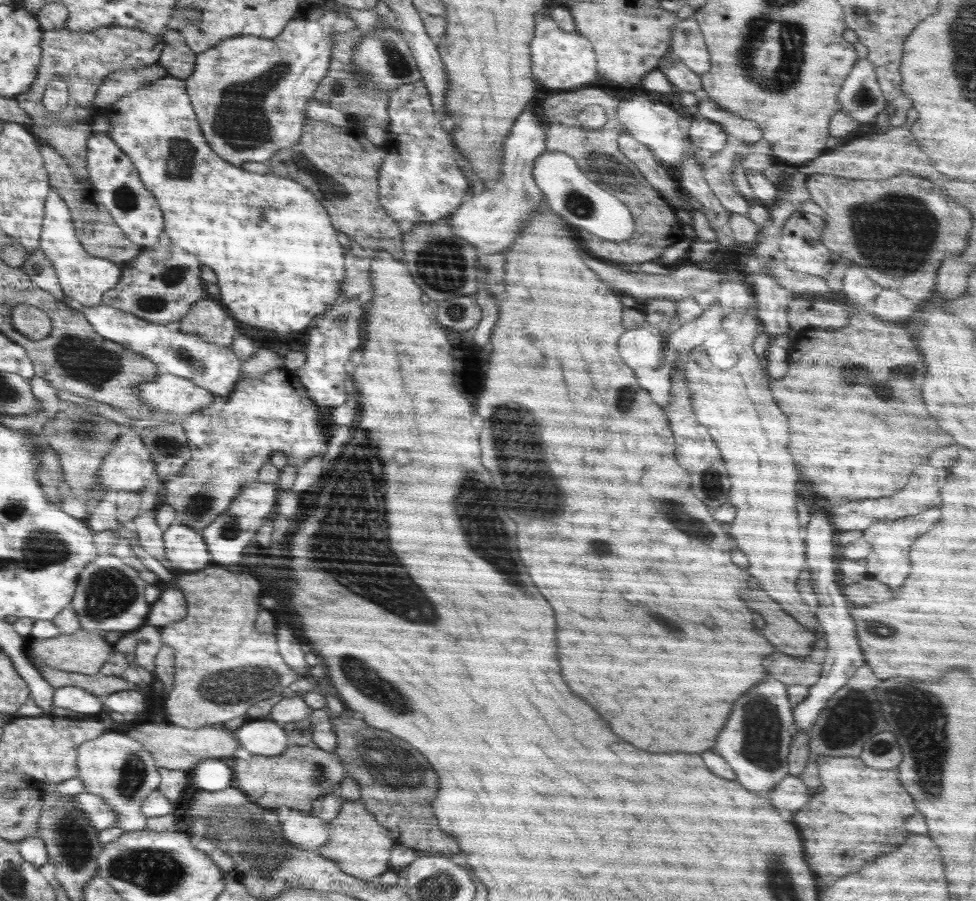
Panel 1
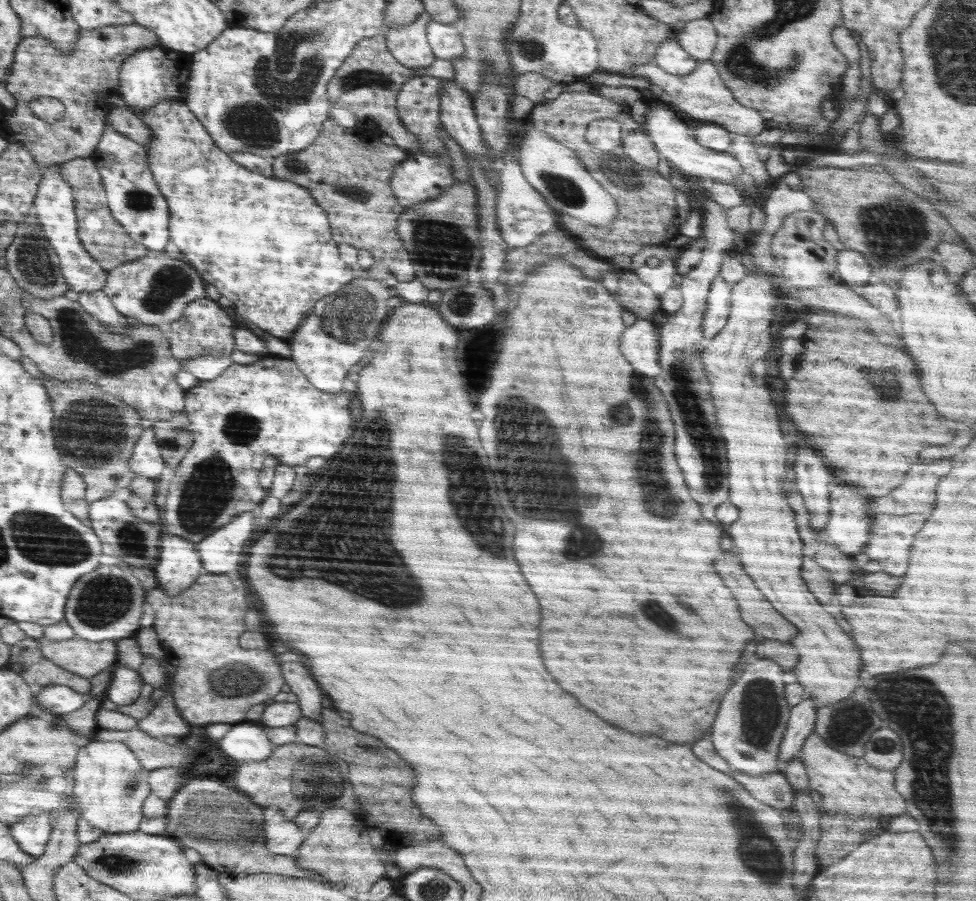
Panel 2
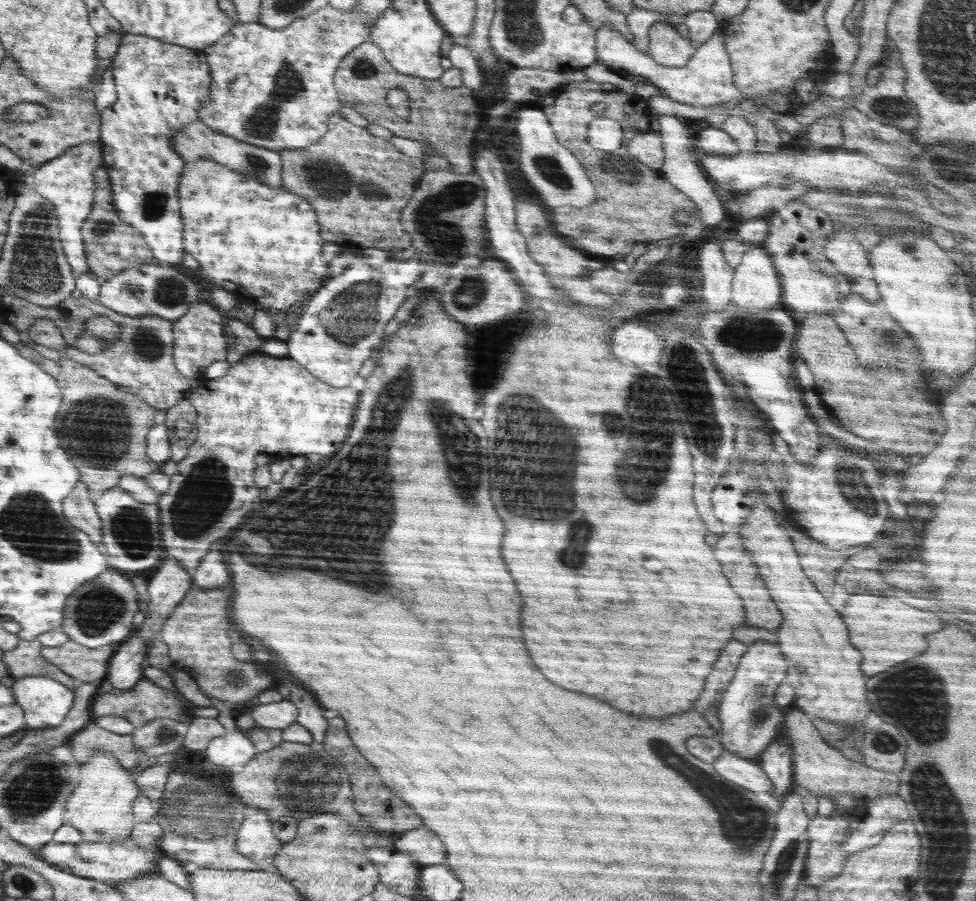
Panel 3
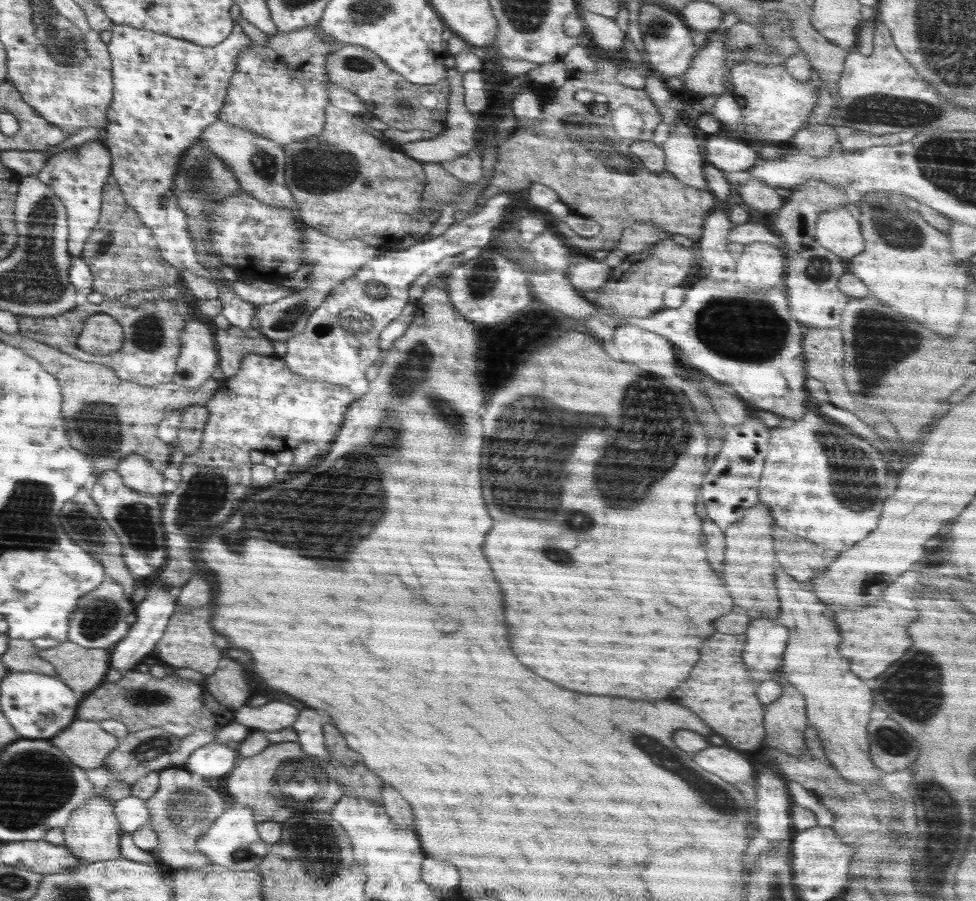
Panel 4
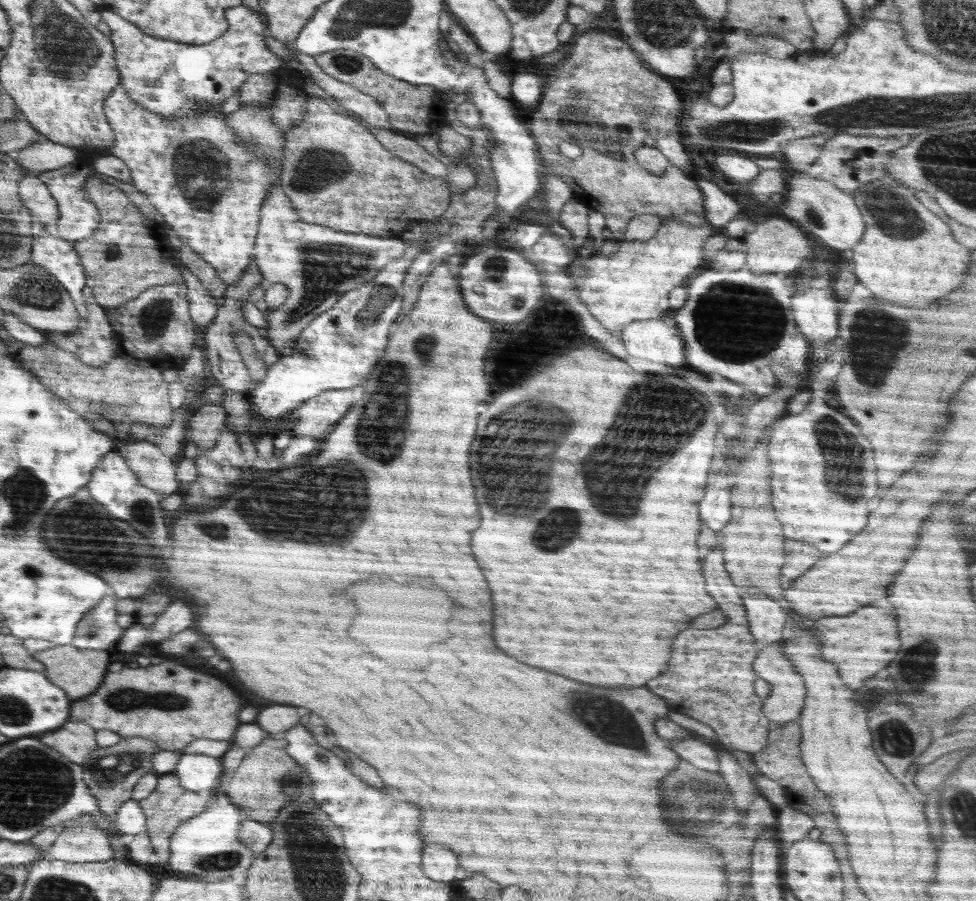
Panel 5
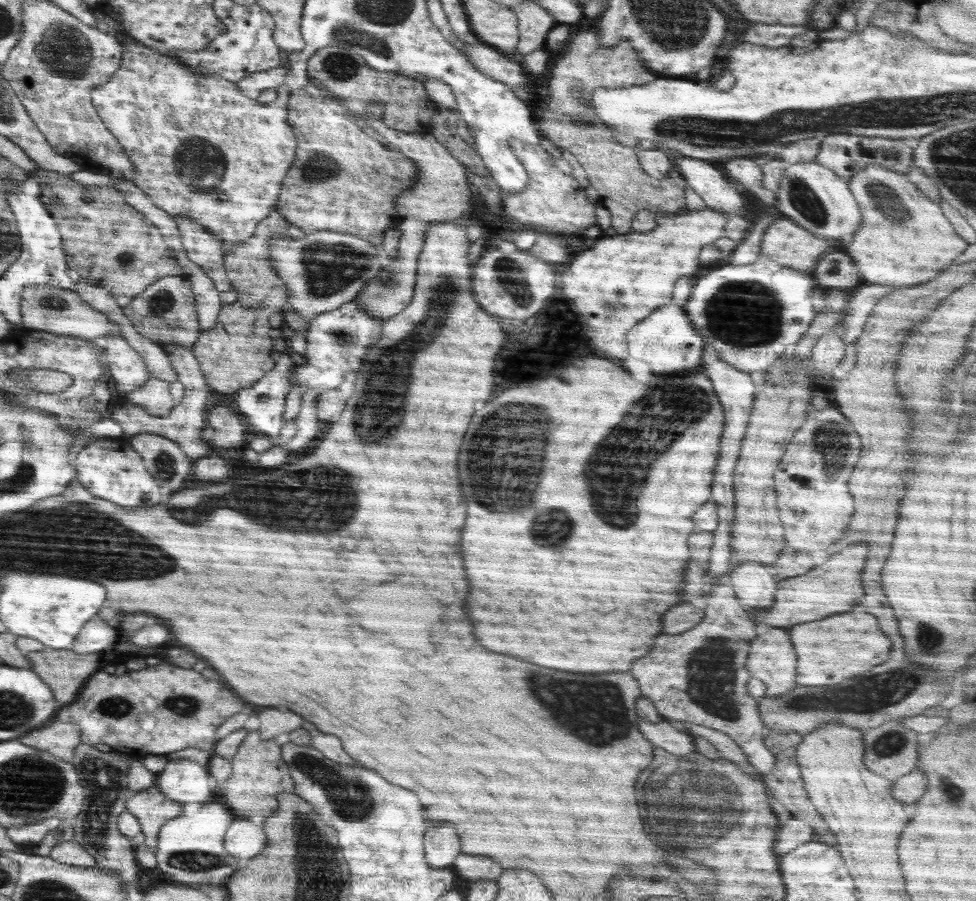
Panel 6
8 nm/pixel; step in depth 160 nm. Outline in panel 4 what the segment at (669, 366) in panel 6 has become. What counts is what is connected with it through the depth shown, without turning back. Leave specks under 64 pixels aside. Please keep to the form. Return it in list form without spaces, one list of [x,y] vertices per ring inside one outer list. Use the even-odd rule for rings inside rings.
[[[616,326],[614,343],[610,336],[603,339],[604,350],[616,361],[639,363],[644,371],[650,371],[650,362],[672,362],[677,348],[667,339],[639,326]]]

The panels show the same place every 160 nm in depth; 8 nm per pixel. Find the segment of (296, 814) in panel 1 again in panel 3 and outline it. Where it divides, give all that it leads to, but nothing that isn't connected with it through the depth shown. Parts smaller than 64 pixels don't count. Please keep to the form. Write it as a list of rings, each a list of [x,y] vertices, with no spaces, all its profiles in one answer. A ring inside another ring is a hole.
[[[256,808],[245,816],[236,832],[236,850],[250,861],[260,866],[260,870],[277,873],[273,866],[274,855],[284,842],[280,842],[272,832],[271,820],[264,818],[264,809]]]

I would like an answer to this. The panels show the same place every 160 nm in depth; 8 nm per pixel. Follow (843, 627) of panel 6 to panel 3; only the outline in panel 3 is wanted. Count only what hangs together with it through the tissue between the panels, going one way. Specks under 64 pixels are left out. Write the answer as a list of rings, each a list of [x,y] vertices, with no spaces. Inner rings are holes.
[[[864,592],[864,594],[850,596],[848,604],[840,610],[840,614],[848,626],[848,632],[850,632],[850,642],[852,642],[852,646],[856,646],[860,650],[860,654],[864,658],[862,672],[866,676],[874,676],[878,672],[888,670],[890,666],[916,658],[920,652],[926,650],[924,634],[936,632],[942,628],[942,620],[934,612],[928,612],[932,607],[932,594],[928,593],[928,599],[921,599],[918,604],[918,597],[913,597],[909,593],[902,598],[902,602],[898,602],[898,600],[894,602],[890,598],[890,604],[886,604],[886,598]],[[902,602],[906,604],[902,604]],[[912,606],[916,608],[912,608]],[[920,608],[928,610],[920,610]],[[880,610],[882,610],[882,622],[878,620]]]

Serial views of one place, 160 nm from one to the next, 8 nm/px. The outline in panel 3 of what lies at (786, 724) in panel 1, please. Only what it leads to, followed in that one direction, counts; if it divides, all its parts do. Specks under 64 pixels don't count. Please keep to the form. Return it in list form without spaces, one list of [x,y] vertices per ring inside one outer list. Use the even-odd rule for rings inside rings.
[[[753,642],[742,655],[734,678],[723,692],[722,702],[718,707],[720,731],[717,732],[716,739],[724,747],[724,752],[732,756],[756,760],[780,736],[785,716],[784,709],[775,705],[775,694],[777,686],[786,676],[788,665],[778,648],[779,645],[773,642]]]

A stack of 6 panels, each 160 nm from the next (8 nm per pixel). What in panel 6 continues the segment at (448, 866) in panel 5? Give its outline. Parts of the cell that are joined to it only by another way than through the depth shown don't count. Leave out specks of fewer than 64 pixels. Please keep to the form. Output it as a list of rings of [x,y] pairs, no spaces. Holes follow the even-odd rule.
[[[440,824],[430,826],[424,834],[424,852],[426,862],[434,868],[446,868],[454,864],[454,858],[460,854],[460,842],[452,826]]]

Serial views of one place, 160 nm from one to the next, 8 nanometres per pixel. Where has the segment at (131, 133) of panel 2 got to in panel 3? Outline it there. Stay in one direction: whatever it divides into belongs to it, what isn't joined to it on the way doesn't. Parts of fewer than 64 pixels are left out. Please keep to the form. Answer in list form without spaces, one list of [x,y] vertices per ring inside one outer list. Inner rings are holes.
[[[198,120],[187,124],[180,130],[178,135],[172,137],[172,148],[186,162],[194,162],[199,158],[211,158],[214,162],[234,168],[248,178],[255,178],[264,184],[276,189],[283,188],[281,177],[282,163],[279,151],[260,149],[248,142],[240,142],[234,138],[228,138],[224,134],[218,134],[216,130],[208,128],[202,121]]]

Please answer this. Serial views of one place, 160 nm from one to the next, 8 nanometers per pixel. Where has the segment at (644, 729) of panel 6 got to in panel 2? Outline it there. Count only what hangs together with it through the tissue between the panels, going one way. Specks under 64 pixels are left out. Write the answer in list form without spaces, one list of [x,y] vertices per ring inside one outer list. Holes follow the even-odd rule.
[[[734,768],[729,772],[754,798],[760,798],[760,802],[781,809],[790,806],[792,808],[796,792],[784,772],[766,773],[759,777],[741,773]]]

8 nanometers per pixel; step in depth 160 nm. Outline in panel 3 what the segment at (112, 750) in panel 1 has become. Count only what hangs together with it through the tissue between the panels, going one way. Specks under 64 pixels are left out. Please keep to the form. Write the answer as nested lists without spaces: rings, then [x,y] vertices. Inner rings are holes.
[[[96,750],[96,753],[92,753],[88,758],[88,763],[78,766],[75,770],[77,777],[74,789],[65,804],[67,814],[65,822],[74,825],[81,832],[84,842],[120,842],[133,836],[135,825],[138,823],[133,806],[136,798],[142,794],[142,790],[136,783],[136,778],[140,772],[136,773],[135,778],[131,777],[131,770],[124,768],[116,755],[102,750]]]

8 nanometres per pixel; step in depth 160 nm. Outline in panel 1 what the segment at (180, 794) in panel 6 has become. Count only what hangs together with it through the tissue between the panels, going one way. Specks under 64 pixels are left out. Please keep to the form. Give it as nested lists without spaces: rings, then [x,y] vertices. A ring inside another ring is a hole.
[[[268,718],[248,719],[235,730],[240,748],[234,752],[236,758],[250,760],[253,755],[278,756],[289,747],[282,723]]]

